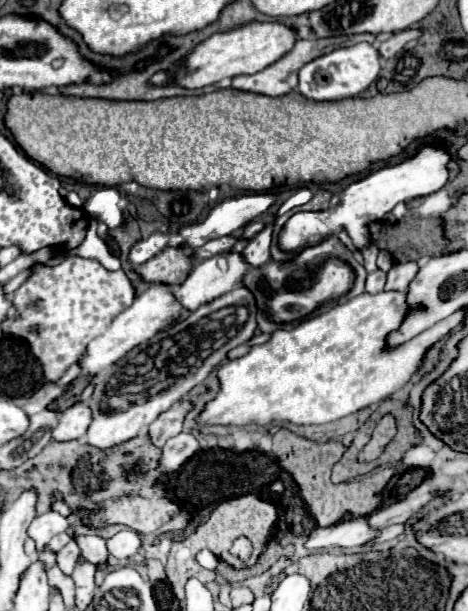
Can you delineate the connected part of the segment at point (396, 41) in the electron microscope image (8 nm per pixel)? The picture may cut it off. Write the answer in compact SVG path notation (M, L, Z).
M404 30L404 32L396 32L390 40L378 42L378 44L376 44L378 54L382 56L382 60L388 60L388 58L396 56L396 54L404 48L404 44L406 44L408 40L416 40L418 36L420 36L420 30Z

